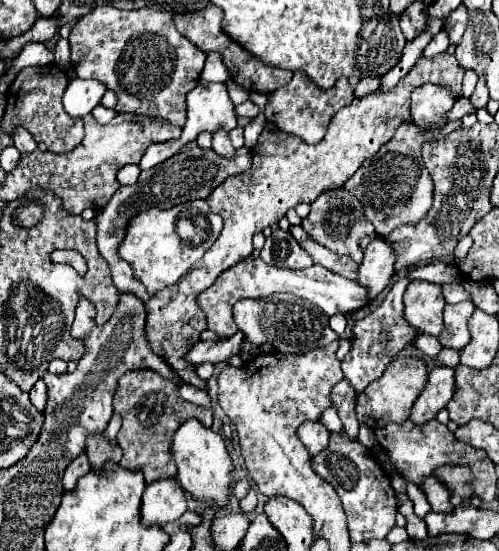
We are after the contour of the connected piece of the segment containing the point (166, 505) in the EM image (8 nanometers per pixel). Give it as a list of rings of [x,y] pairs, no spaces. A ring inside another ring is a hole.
[[[157,480],[149,484],[141,500],[141,524],[163,526],[177,520],[187,510],[183,488],[175,480]]]

